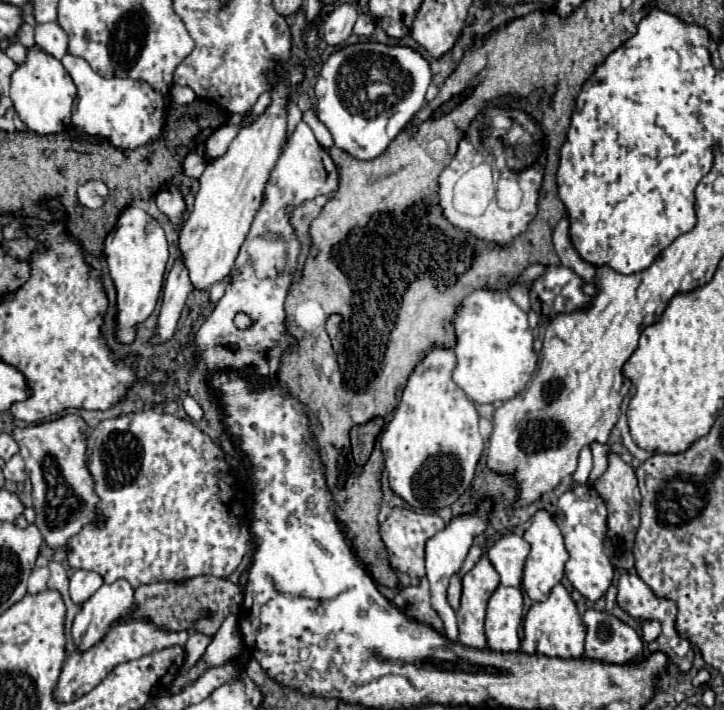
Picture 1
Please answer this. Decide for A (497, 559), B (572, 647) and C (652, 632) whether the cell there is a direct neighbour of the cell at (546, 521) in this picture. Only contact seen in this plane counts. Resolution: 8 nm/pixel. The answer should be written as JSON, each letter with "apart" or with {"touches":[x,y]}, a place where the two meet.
{"A":{"touches":[525,558]},"B":{"touches":[547,594]},"C":"apart"}

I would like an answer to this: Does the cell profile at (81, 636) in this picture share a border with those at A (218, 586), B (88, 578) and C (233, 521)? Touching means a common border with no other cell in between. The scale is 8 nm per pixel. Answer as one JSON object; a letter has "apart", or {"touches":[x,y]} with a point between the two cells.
{"A":{"touches":[132,609]},"B":{"touches":[92,593]},"C":{"touches":[123,579]}}

